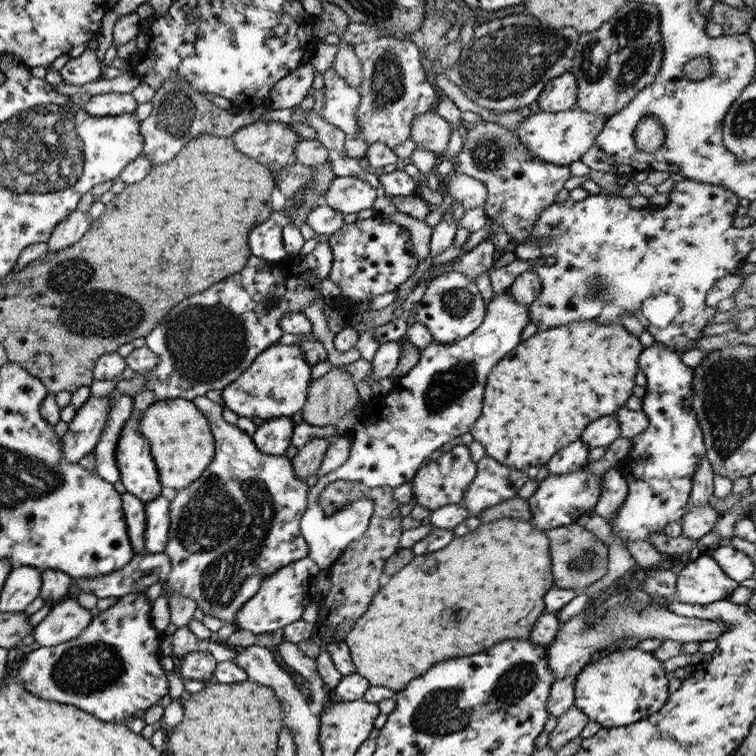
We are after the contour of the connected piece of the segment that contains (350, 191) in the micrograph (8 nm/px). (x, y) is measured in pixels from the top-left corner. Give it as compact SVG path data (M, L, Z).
M336 176L326 194L325 204L346 214L372 208L377 191L370 184L353 176Z

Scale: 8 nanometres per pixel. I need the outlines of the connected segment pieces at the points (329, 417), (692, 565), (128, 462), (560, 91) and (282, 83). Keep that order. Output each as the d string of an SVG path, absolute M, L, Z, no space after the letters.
M331 367L328 373L311 382L306 403L301 410L302 420L312 426L337 426L338 421L358 403L359 394L355 383L346 367Z
M708 551L698 552L677 567L675 600L710 605L730 597L739 582L732 580Z
M140 390L134 396L134 408L132 408L132 414L128 418L128 422L124 424L122 428L122 434L120 434L120 440L118 440L118 446L116 446L116 462L121 472L122 484L126 487L126 490L136 495L142 502L150 502L154 498L158 498L162 494L162 483L160 483L160 473L158 473L158 467L152 458L151 446L146 437L140 434L138 430L138 421L140 416L146 411L146 407L150 407L158 400L153 396L152 392L148 390Z
M567 71L552 78L538 96L534 107L549 113L569 111L575 108L578 98L578 83L576 76Z
M304 63L276 82L269 92L271 103L268 108L282 110L298 106L310 94L314 73L314 65Z

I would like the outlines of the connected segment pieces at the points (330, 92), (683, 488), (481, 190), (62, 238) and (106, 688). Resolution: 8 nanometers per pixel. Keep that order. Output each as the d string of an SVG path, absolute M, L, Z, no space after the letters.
M333 67L324 71L323 79L324 87L321 92L326 96L326 101L321 118L342 130L348 137L356 137L359 127L355 116L362 99L360 93L348 85Z
M657 342L642 350L638 357L638 366L642 368L646 376L646 393L642 400L642 412L650 419L650 426L632 439L634 446L632 446L630 456L621 458L615 464L626 479L628 493L610 524L612 531L620 536L626 548L628 548L628 541L647 541L650 535L664 532L668 523L682 520L691 507L692 477L694 477L696 465L700 459L707 457L703 432L693 410L693 368L685 365L678 353L662 347Z
M454 173L443 179L442 192L456 201L464 210L470 210L478 206L484 206L487 202L487 189L477 178Z
M78 208L74 212L70 212L68 218L58 222L56 228L52 230L52 234L47 240L48 253L58 253L58 250L78 242L78 238L82 238L82 234L88 230L88 226L92 222L92 216L88 212L82 212Z
M144 591L122 595L114 606L93 618L77 638L58 646L41 647L28 654L18 670L23 688L36 698L74 705L104 722L120 723L138 710L146 711L156 705L172 689L169 676L161 664L160 642L165 635L153 626L152 610L153 603L146 598Z

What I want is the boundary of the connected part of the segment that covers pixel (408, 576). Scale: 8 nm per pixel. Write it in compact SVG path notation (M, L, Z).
M512 517L493 519L481 523L470 534L452 540L438 552L416 555L412 562L383 582L388 584L380 588L344 642L351 651L357 674L364 676L370 685L399 691L446 658L478 654L478 650L486 650L506 638L529 639L530 630L545 612L544 594L554 586L549 540L528 521Z

